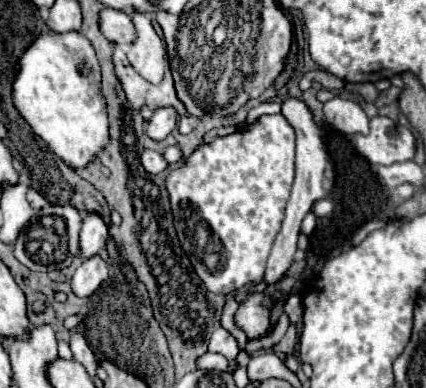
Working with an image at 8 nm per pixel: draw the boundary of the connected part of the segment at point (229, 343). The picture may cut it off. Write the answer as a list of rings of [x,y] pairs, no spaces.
[[[221,327],[221,329],[217,329],[217,331],[211,335],[211,339],[209,339],[209,351],[221,353],[221,355],[225,355],[227,359],[235,359],[239,347],[237,347],[235,337],[233,337],[227,329]]]

